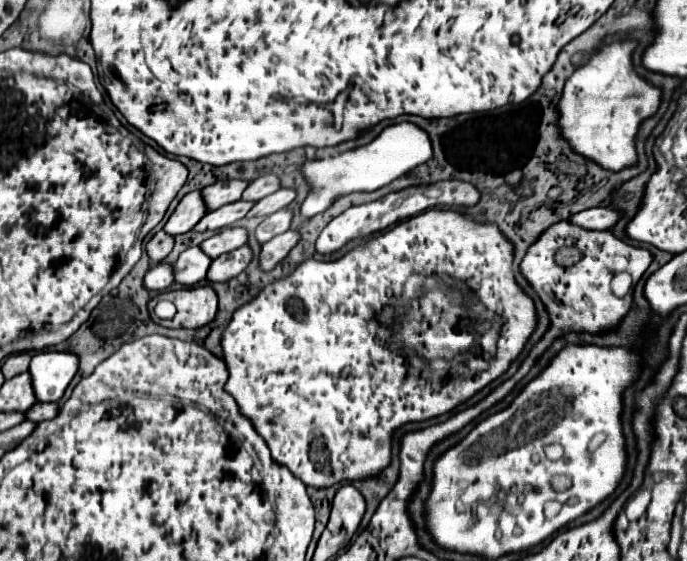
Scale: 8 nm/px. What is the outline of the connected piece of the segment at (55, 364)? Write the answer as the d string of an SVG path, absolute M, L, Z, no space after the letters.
M39 352L31 358L29 374L37 402L57 402L77 372L77 356L69 352Z

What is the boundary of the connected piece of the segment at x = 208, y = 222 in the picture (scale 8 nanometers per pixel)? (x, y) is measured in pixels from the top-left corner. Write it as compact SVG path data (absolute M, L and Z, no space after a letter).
M237 200L237 202L231 202L227 206L221 206L213 212L207 212L207 216L203 216L197 224L195 224L195 232L205 232L205 230L221 230L221 228L227 228L231 224L235 224L237 220L241 220L249 210L251 210L253 202L243 202L243 200Z

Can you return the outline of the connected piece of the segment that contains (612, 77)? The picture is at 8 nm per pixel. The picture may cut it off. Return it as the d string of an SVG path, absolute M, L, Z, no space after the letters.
M615 42L603 46L587 64L577 68L565 82L559 100L559 128L571 148L585 158L609 170L621 170L635 164L635 134L643 118L659 108L659 88L641 80L631 66L631 52L635 44Z

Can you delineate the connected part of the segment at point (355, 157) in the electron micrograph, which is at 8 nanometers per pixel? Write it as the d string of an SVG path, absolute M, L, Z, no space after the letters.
M399 122L385 126L381 134L375 136L369 144L339 152L323 160L307 160L303 164L303 178L309 184L309 194L301 204L301 218L313 218L317 212L325 212L337 198L345 194L375 192L431 158L433 148L429 134L413 122Z

